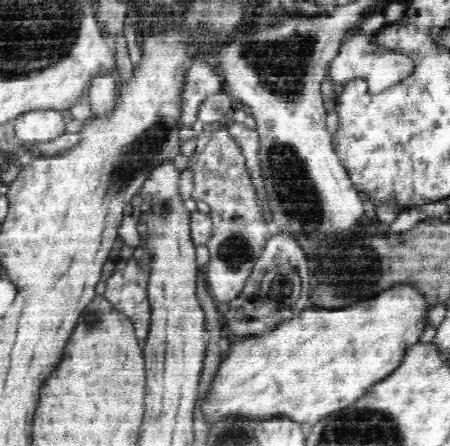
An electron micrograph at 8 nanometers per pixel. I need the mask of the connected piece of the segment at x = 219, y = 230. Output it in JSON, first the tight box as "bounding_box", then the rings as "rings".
{"bounding_box":[189,123,274,304],"rings":[[[224,123],[216,126],[205,150],[191,161],[189,168],[194,173],[192,198],[209,205],[213,222],[211,238],[206,244],[210,251],[210,260],[204,267],[207,287],[217,304],[229,303],[244,290],[255,261],[274,233],[270,233],[263,208],[257,200],[246,158]]]}

